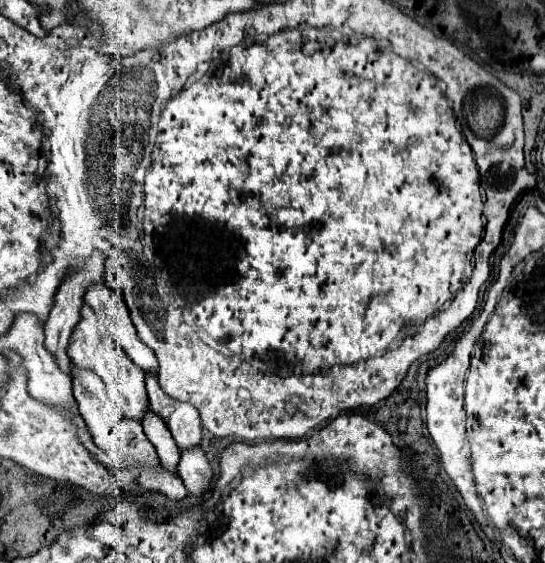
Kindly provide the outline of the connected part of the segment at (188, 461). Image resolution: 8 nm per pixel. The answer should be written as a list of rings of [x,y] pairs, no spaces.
[[[193,447],[191,451],[181,451],[177,473],[191,495],[201,495],[203,491],[207,491],[213,477],[213,471],[201,447]]]

